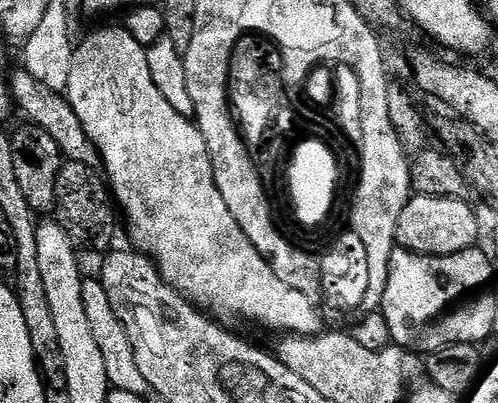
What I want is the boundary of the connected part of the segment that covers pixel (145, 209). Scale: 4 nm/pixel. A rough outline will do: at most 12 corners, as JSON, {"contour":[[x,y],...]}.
{"contour":[[125,27],[68,103],[130,244],[212,318],[324,332],[233,219]]}

